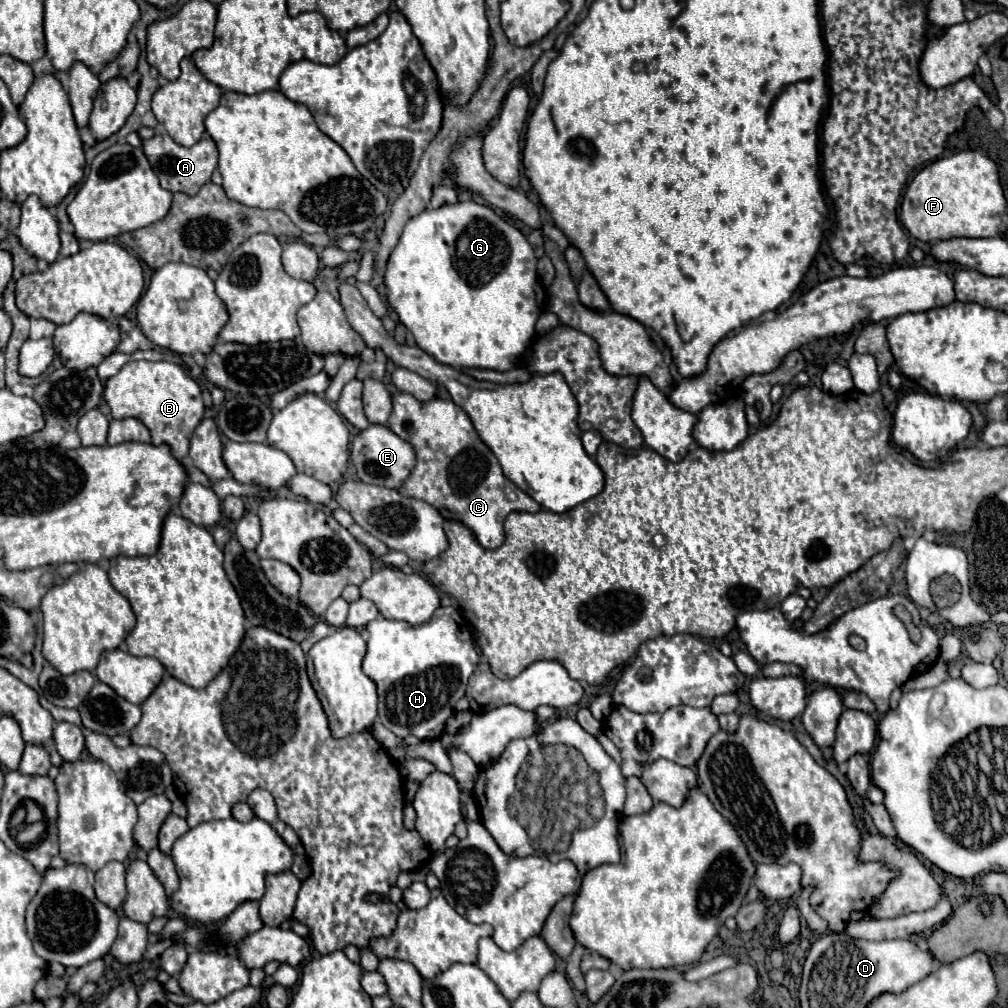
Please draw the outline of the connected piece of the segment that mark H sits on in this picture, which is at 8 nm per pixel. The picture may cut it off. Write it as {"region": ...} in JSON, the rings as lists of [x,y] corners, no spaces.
{"region":[[[438,607],[430,621],[416,627],[378,615],[366,631],[368,651],[362,671],[378,687],[380,723],[402,739],[406,735],[416,735],[420,741],[440,739],[480,661],[466,619],[454,607]]]}

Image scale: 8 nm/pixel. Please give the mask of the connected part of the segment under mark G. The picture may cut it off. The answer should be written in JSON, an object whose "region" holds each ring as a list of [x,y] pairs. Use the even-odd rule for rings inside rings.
{"region":[[[460,201],[460,203],[454,203],[454,205],[442,205],[438,209],[422,211],[420,215],[412,217],[406,223],[404,233],[402,233],[398,245],[390,253],[390,259],[388,259],[388,265],[386,265],[386,273],[384,273],[384,285],[386,285],[388,303],[398,313],[400,321],[414,335],[418,347],[424,349],[428,355],[432,355],[438,363],[444,363],[444,365],[450,365],[450,367],[472,367],[472,369],[508,371],[526,353],[526,349],[528,349],[528,345],[530,345],[530,341],[534,337],[534,325],[536,325],[540,313],[544,311],[546,291],[544,291],[544,287],[542,287],[542,283],[540,283],[540,279],[536,275],[536,261],[538,259],[536,259],[530,243],[526,241],[526,237],[514,225],[506,223],[502,217],[498,217],[486,205],[478,205],[474,201]]]}

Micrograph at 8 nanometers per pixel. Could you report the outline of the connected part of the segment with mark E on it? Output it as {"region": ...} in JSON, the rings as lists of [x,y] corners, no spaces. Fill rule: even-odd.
{"region":[[[370,425],[368,429],[360,431],[360,435],[356,435],[352,441],[350,457],[360,481],[388,489],[400,489],[416,465],[416,451],[412,451],[412,445],[404,443],[404,439],[384,425]]]}

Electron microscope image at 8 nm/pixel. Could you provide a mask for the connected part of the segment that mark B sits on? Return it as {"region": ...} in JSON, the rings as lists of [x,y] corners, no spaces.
{"region":[[[130,361],[114,377],[106,381],[104,399],[110,405],[114,419],[136,417],[140,419],[150,435],[152,445],[168,443],[176,459],[188,455],[188,443],[194,427],[200,423],[204,403],[198,383],[176,363],[170,361]]]}

